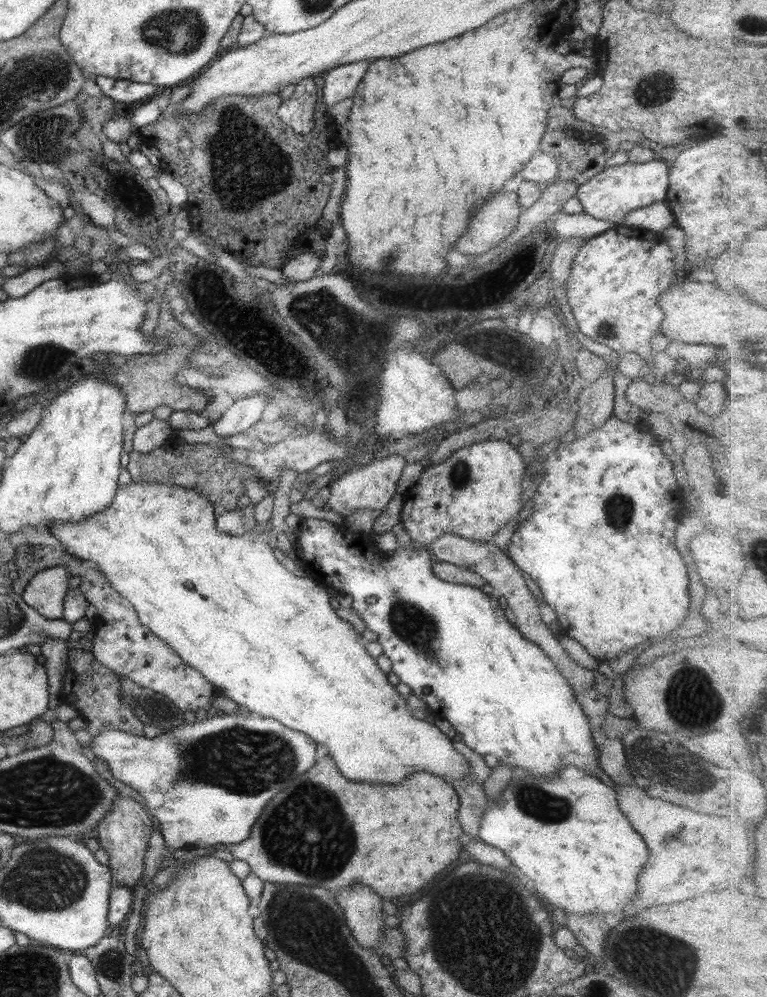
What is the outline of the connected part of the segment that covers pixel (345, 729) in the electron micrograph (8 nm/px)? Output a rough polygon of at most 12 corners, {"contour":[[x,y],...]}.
{"contour":[[118,487],[47,531],[341,777],[470,774],[325,587],[209,498]]}

